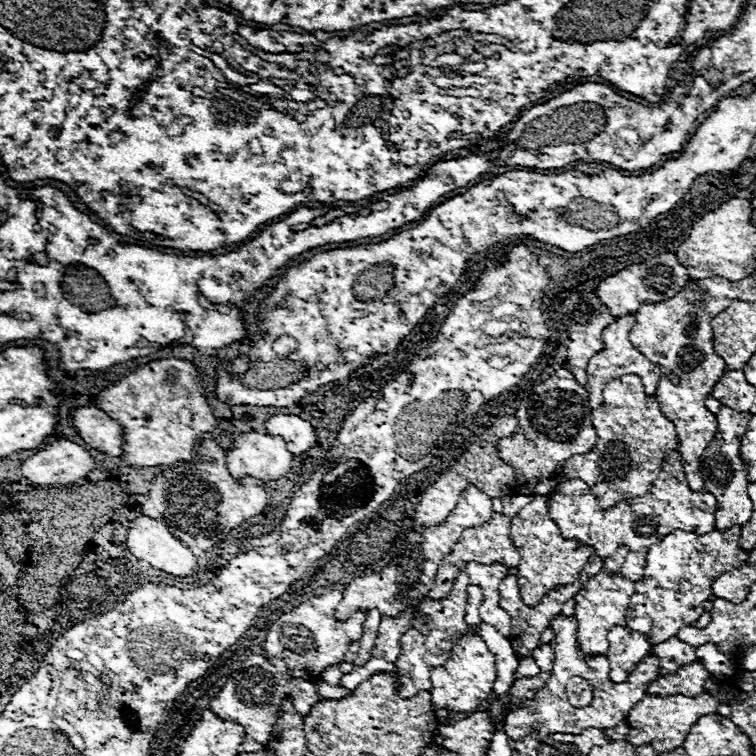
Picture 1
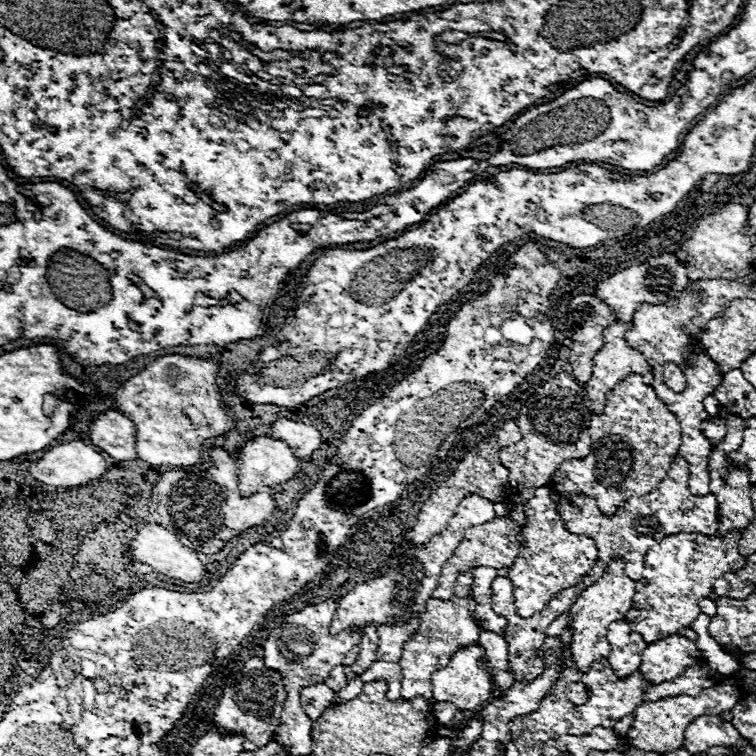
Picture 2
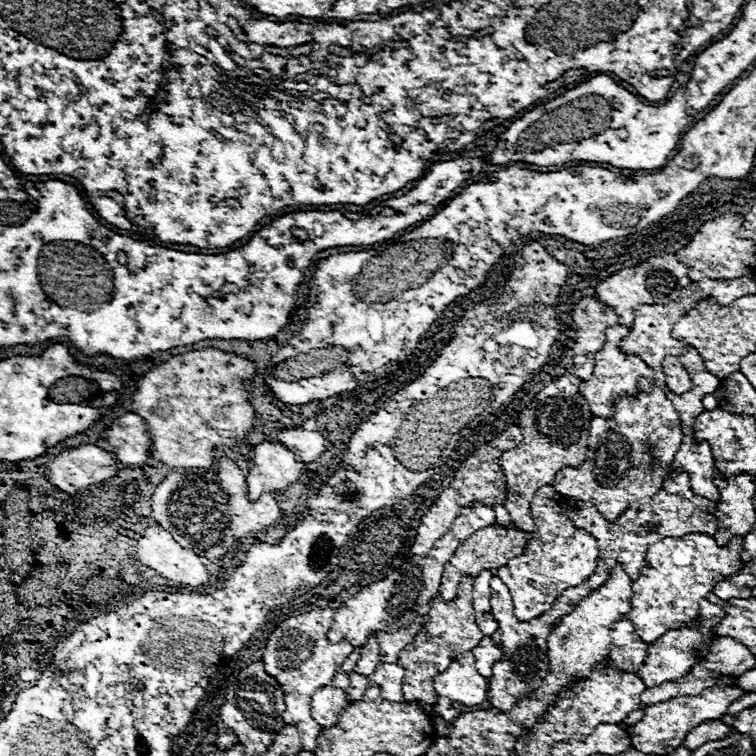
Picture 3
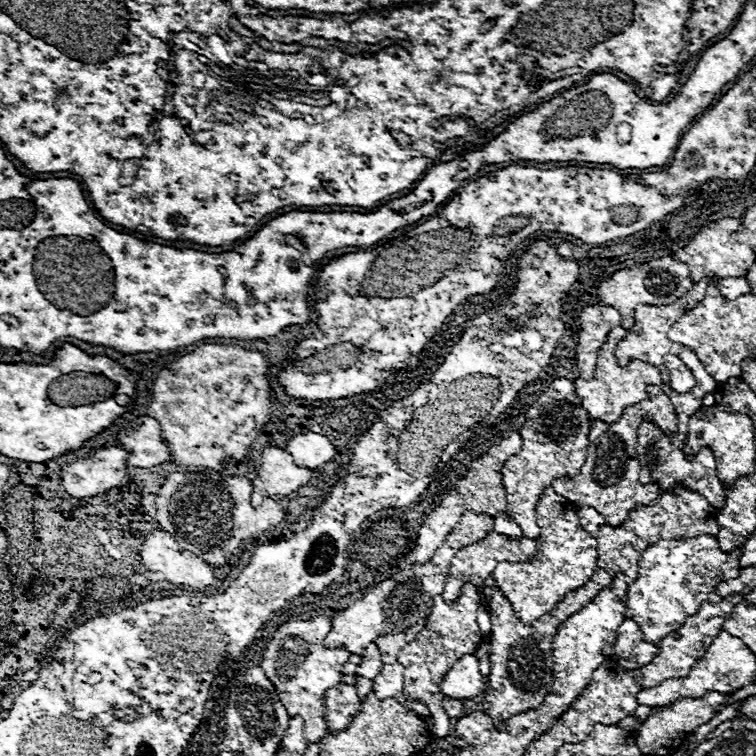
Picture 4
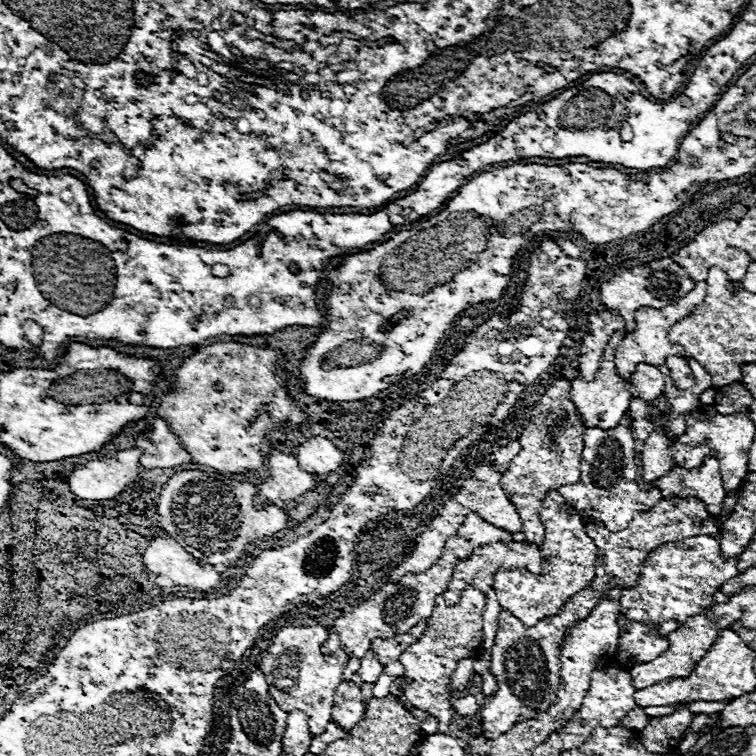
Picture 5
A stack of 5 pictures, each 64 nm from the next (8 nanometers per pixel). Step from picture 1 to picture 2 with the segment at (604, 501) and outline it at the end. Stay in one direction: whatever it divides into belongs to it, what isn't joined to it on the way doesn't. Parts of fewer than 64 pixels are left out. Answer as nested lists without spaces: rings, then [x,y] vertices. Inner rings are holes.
[[[638,374],[624,378],[606,394],[606,408],[602,414],[592,416],[590,434],[592,454],[560,464],[550,484],[556,492],[578,490],[592,496],[604,514],[614,514],[628,498],[652,492],[670,470],[672,456],[680,448],[678,420]]]

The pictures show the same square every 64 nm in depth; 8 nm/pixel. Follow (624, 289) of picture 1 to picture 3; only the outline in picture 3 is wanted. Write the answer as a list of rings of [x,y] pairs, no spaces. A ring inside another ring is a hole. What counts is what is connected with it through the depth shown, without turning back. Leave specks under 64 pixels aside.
[[[674,254],[654,256],[636,266],[626,267],[620,272],[602,280],[596,288],[596,296],[612,306],[620,318],[620,324],[632,326],[632,312],[636,304],[668,304],[678,298],[680,290],[684,290],[692,280],[688,278],[688,268],[674,258]]]

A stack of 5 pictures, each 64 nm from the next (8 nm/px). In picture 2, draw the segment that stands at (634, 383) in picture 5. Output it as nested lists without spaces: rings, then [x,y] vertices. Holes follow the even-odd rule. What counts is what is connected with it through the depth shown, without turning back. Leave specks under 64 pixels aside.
[[[614,322],[612,326],[608,326],[608,330],[604,330],[604,346],[602,346],[602,350],[592,360],[592,378],[590,378],[590,382],[584,384],[584,390],[586,390],[588,398],[590,398],[592,408],[594,408],[596,414],[602,414],[602,410],[604,410],[606,392],[612,390],[614,384],[618,384],[624,376],[628,376],[628,374],[640,374],[647,377],[653,376],[654,370],[644,360],[644,356],[638,350],[634,350],[634,348],[630,348],[626,344],[624,336],[630,330],[630,326],[632,326],[632,322]]]

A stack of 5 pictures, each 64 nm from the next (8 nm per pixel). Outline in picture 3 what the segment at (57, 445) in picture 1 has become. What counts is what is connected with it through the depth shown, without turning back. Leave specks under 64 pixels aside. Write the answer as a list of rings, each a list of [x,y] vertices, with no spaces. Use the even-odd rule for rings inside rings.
[[[92,444],[64,448],[44,466],[48,482],[68,494],[76,494],[82,488],[90,488],[106,482],[118,470],[118,462],[112,452],[106,452]]]

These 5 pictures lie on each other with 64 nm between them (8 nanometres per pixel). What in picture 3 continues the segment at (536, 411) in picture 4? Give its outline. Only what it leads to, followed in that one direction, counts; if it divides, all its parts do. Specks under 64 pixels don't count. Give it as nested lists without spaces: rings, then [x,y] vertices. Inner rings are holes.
[[[558,376],[546,388],[542,388],[518,416],[516,426],[522,430],[524,440],[518,448],[504,452],[500,456],[500,466],[506,474],[508,500],[512,506],[510,518],[520,530],[532,532],[534,520],[528,512],[528,506],[536,490],[544,484],[550,484],[560,468],[576,468],[586,460],[590,420],[592,412],[588,410],[588,402],[584,402],[580,388],[568,376]]]

